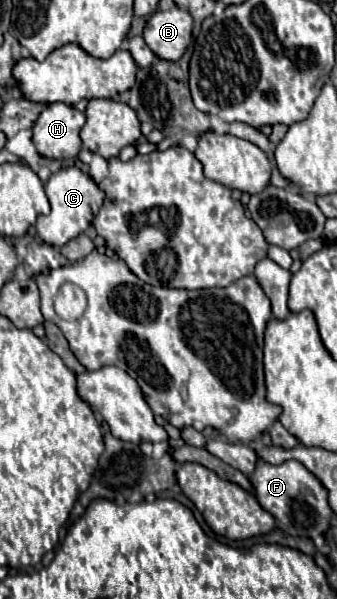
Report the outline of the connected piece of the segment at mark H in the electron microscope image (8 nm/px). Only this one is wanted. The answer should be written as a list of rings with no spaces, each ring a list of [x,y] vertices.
[[[50,103],[32,127],[36,151],[48,159],[76,157],[82,147],[78,133],[84,123],[86,117],[78,109],[64,103]]]

